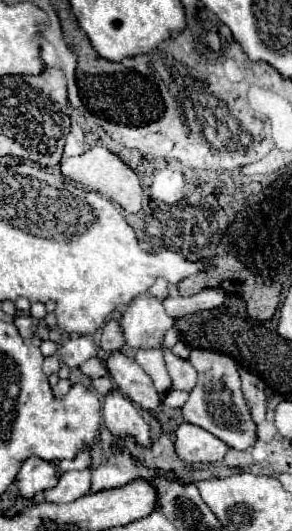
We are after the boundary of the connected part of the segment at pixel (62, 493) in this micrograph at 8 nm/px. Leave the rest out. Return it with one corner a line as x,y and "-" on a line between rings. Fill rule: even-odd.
74,470
66,472
56,488
50,488
44,492
46,502
74,502
76,498
82,498
90,492
90,470

